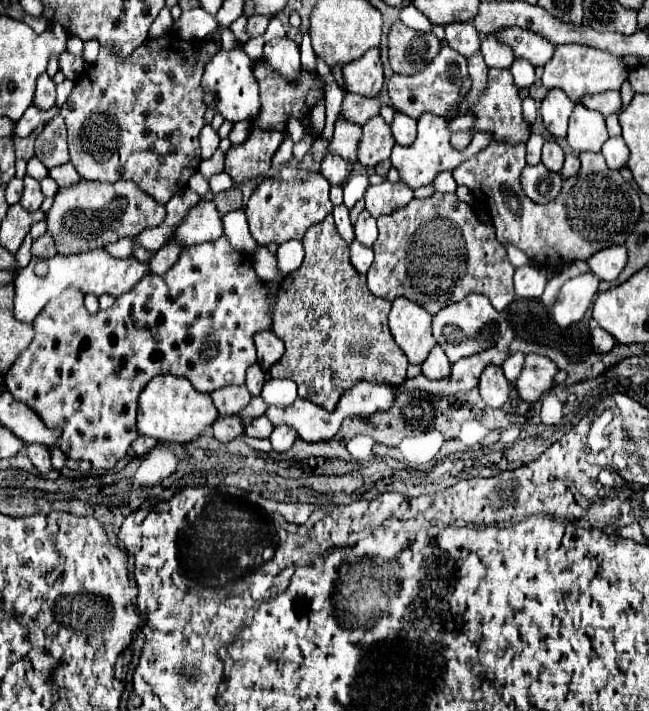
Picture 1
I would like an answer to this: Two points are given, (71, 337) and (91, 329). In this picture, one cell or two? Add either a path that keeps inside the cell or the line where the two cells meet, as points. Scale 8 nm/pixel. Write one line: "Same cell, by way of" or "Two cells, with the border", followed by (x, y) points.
Same cell, by way of (81, 332)

